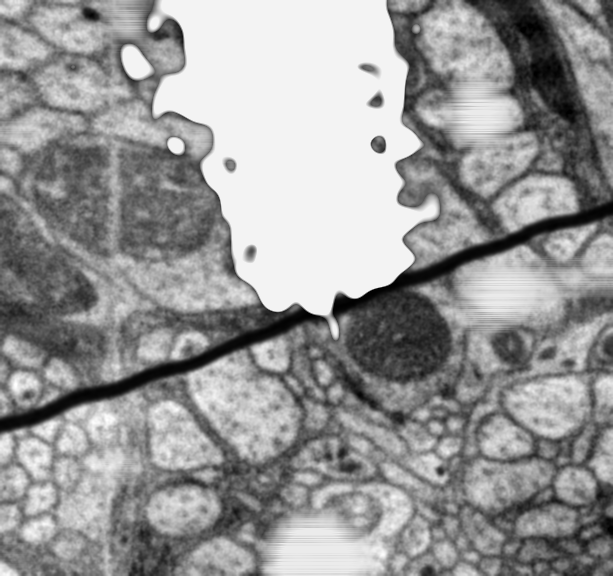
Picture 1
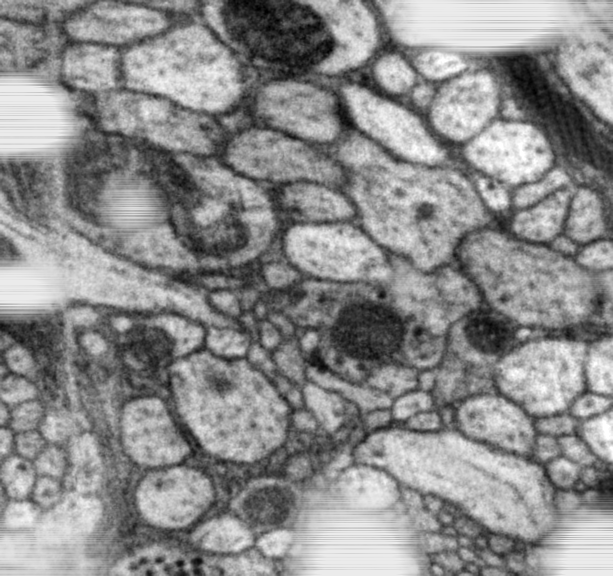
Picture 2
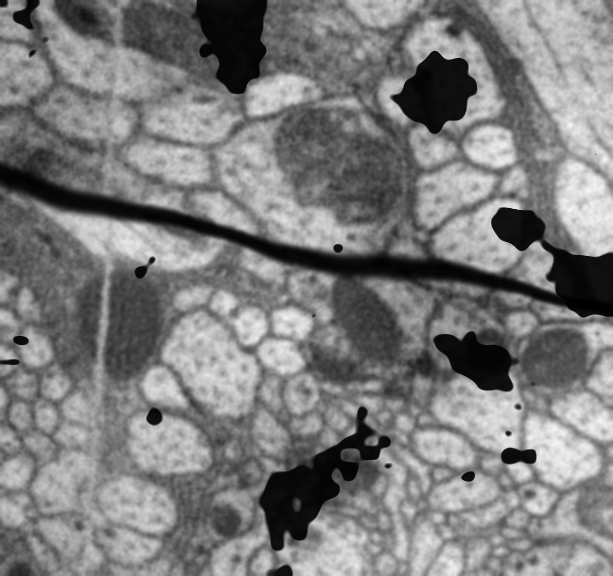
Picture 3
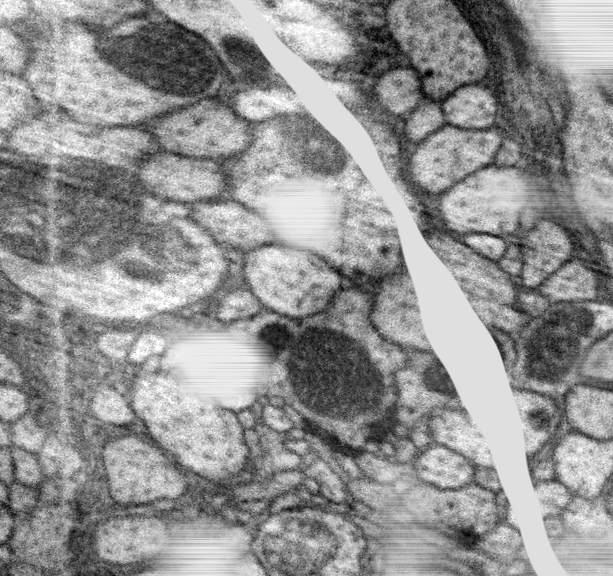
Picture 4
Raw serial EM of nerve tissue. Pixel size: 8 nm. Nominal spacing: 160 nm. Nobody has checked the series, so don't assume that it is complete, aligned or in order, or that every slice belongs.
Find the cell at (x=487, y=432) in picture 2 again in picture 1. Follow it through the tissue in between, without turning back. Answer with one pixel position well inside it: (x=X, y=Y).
(x=501, y=439)

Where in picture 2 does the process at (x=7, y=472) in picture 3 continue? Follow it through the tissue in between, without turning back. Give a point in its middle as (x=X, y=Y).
(x=17, y=516)

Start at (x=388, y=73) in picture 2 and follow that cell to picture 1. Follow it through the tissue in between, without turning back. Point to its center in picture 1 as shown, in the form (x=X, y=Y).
(x=436, y=109)

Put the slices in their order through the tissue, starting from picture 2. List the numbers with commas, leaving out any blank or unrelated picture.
2, 1, 4, 3

